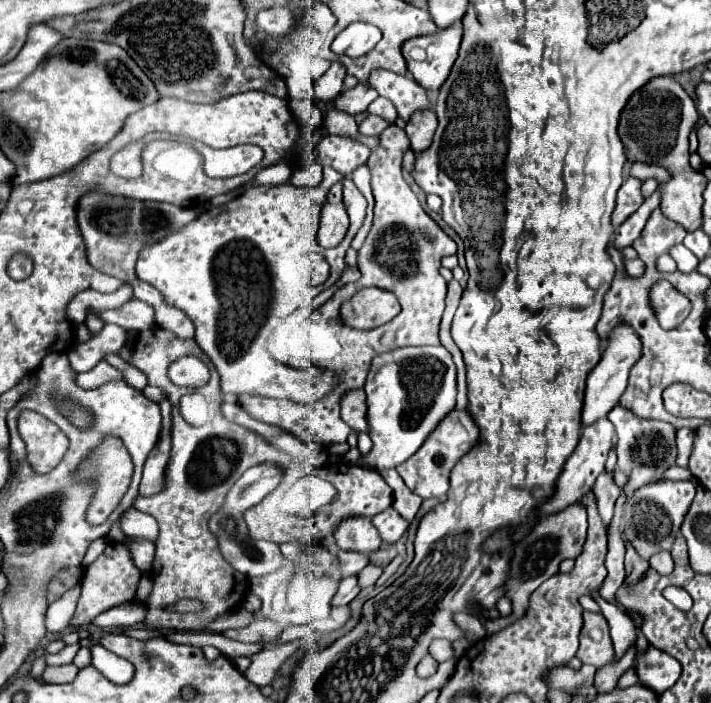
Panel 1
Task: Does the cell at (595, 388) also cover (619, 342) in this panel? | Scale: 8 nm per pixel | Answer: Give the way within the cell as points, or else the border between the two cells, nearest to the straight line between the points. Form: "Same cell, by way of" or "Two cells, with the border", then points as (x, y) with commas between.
Same cell, by way of (609, 365)

